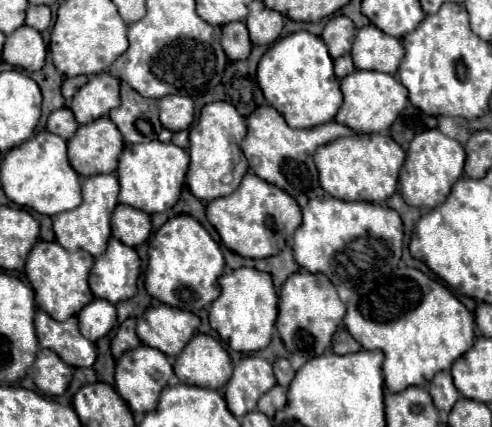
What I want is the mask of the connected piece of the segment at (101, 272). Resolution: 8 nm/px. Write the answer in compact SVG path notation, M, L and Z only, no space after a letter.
M112 237L108 241L106 253L96 257L88 283L96 297L118 303L136 295L136 281L140 271L142 261L136 249Z

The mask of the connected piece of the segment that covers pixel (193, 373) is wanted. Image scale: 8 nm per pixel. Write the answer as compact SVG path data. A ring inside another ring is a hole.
M196 333L176 357L174 371L182 383L220 389L232 375L232 359L218 339Z

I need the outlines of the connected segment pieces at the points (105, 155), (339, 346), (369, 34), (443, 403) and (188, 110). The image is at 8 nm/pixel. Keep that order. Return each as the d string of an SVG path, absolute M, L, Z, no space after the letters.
M100 117L80 125L76 137L68 141L68 157L80 175L112 173L124 149L124 139L110 117Z
M340 325L332 337L332 351L338 355L344 355L344 353L360 351L360 349L362 349L362 345L348 333L348 329L344 325Z
M372 23L358 29L352 45L352 59L356 69L372 69L394 75L402 57L404 47L400 39L386 35Z
M440 371L436 373L436 377L430 381L428 385L428 391L434 399L434 405L440 409L440 411L450 411L452 405L458 401L460 393L458 389L454 387L454 381L452 381L452 375L450 371Z
M166 95L158 99L158 111L162 125L170 131L188 129L194 119L194 103L184 95Z

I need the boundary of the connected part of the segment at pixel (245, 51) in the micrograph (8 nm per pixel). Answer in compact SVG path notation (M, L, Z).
M232 21L222 27L222 45L224 51L228 53L228 59L246 59L250 55L252 43L248 37L248 29L244 21Z

